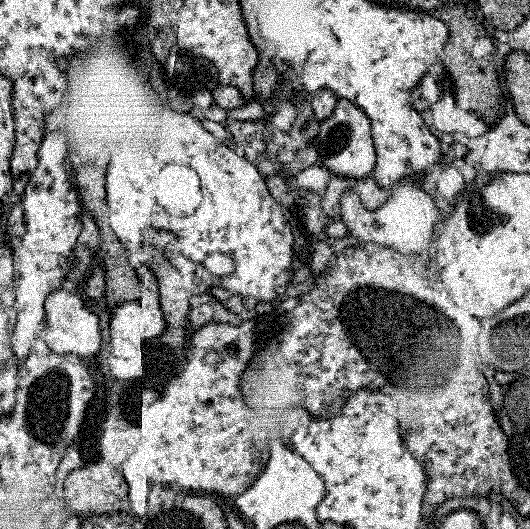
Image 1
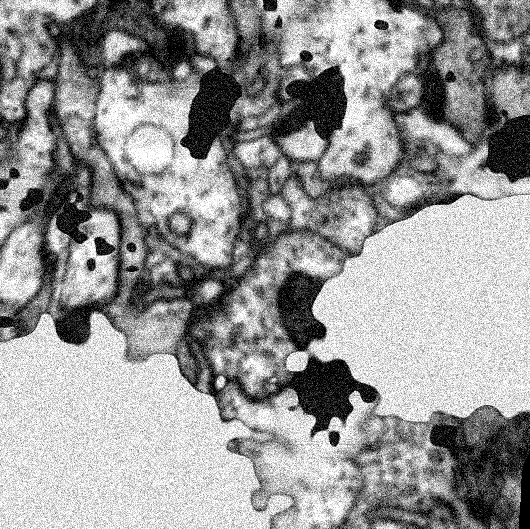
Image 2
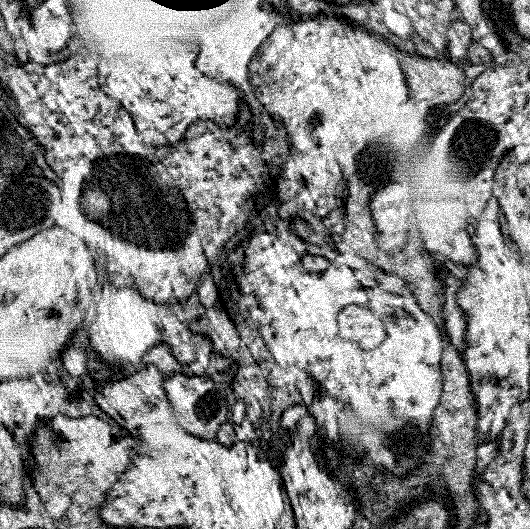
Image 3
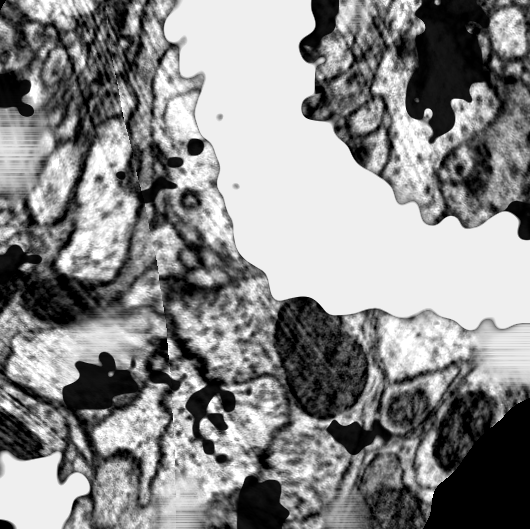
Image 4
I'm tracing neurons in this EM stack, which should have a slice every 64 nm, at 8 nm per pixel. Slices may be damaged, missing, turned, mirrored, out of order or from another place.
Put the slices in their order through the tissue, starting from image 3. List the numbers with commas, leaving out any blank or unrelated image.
3, 1, 2, 4

